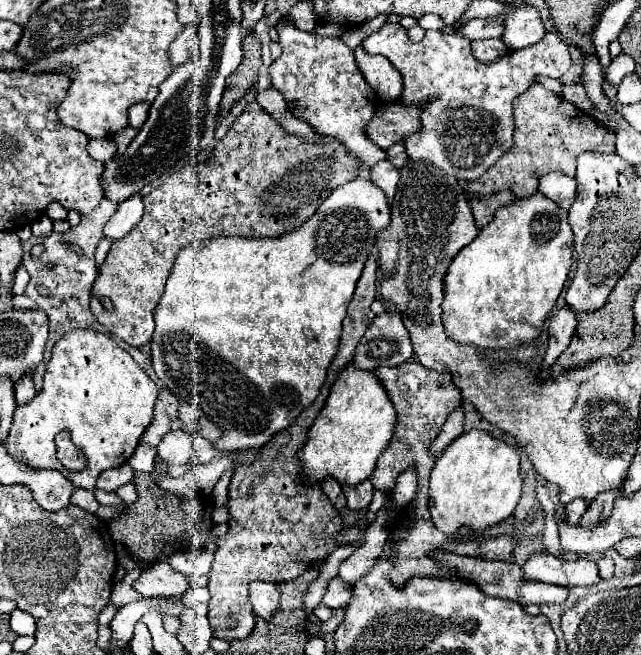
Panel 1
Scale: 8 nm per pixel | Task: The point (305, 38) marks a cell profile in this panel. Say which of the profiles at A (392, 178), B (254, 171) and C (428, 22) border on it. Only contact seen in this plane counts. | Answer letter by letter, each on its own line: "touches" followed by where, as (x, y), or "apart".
A: touches (378, 162)
B: touches (346, 147)
C: apart

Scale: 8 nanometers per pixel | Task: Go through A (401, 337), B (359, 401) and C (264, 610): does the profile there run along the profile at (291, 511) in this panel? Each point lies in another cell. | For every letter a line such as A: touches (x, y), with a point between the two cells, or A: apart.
A: touches (360, 338)
B: touches (309, 428)
C: touches (249, 597)

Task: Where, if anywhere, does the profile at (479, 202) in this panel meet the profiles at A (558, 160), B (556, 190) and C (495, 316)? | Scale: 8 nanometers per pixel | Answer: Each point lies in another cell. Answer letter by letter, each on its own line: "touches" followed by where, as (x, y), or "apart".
A: touches (491, 194)
B: apart
C: touches (495, 211)

